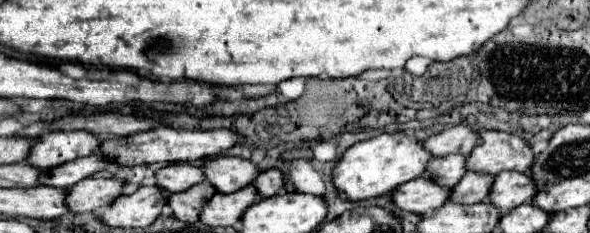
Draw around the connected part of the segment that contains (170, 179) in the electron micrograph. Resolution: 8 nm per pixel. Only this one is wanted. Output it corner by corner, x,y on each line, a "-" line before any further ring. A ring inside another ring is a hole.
172,163
156,171
154,179
156,185
162,189
162,193
178,193
196,183
202,183
204,173
200,167
194,167
190,163

